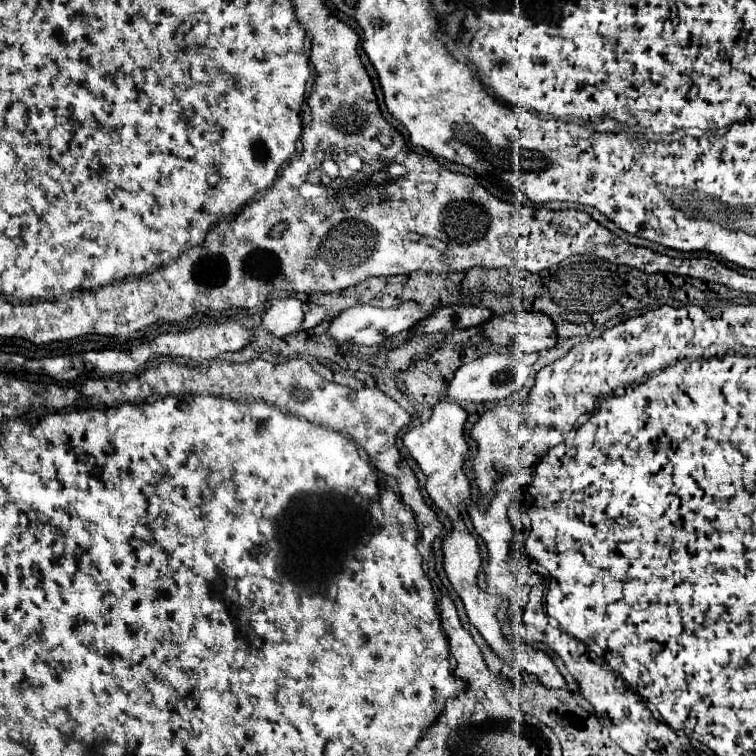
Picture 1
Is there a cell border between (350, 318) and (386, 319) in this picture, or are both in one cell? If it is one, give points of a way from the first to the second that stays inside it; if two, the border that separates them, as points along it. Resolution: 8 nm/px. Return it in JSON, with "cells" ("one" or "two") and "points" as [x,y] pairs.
{"cells":"one","points":[[368,315]]}

